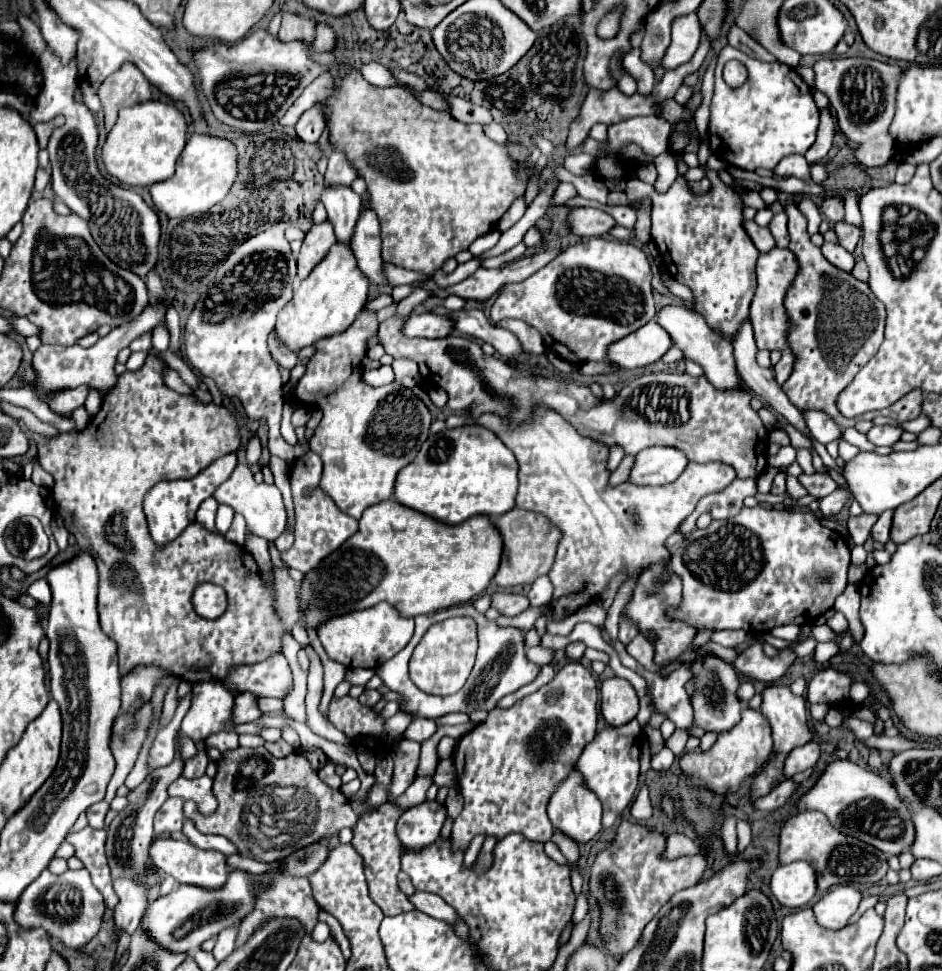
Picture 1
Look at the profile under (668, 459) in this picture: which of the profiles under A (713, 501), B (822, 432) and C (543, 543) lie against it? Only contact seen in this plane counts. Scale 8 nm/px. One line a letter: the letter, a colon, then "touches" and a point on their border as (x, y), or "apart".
A: apart
B: apart
C: apart

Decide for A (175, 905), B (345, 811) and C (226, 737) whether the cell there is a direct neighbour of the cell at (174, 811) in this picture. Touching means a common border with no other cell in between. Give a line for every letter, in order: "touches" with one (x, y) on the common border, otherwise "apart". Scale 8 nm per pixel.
A: apart
B: touches (182, 809)
C: apart

